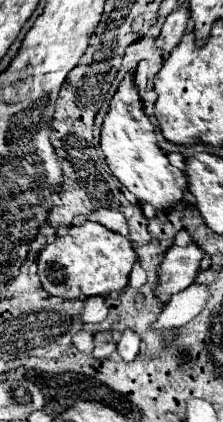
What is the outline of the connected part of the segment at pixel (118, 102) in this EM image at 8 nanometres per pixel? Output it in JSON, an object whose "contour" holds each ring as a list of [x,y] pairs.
{"contour":[[[132,75],[124,77],[120,89],[112,97],[110,111],[102,125],[100,147],[102,147],[102,153],[106,157],[106,163],[112,175],[136,197],[136,203],[140,207],[150,205],[154,211],[166,213],[174,205],[182,203],[188,181],[180,169],[170,165],[168,157],[156,145],[154,125],[144,113],[144,105],[138,97],[138,89],[134,87]]]}

